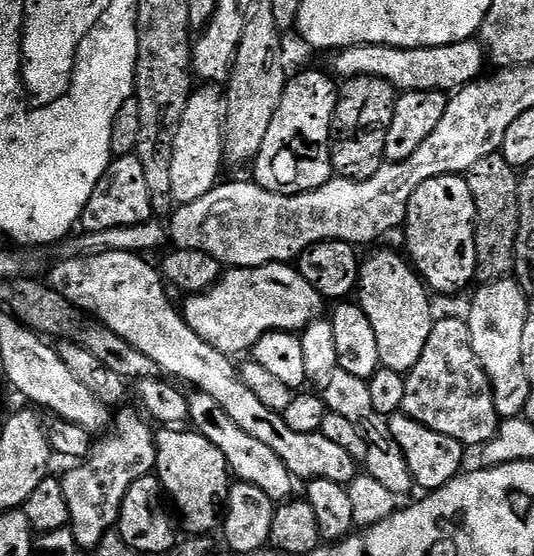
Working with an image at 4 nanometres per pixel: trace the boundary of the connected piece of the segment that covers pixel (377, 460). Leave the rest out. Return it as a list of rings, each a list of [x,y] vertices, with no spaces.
[[[337,369],[330,375],[322,389],[322,396],[329,410],[345,415],[349,412],[348,407],[362,407],[358,412],[350,415],[350,420],[361,429],[365,439],[368,441],[368,457],[362,460],[365,472],[374,477],[380,485],[385,486],[390,493],[396,497],[413,492],[413,479],[408,469],[407,461],[400,445],[392,437],[390,424],[385,416],[376,412],[371,405],[370,389],[363,379],[353,377],[352,374]]]

